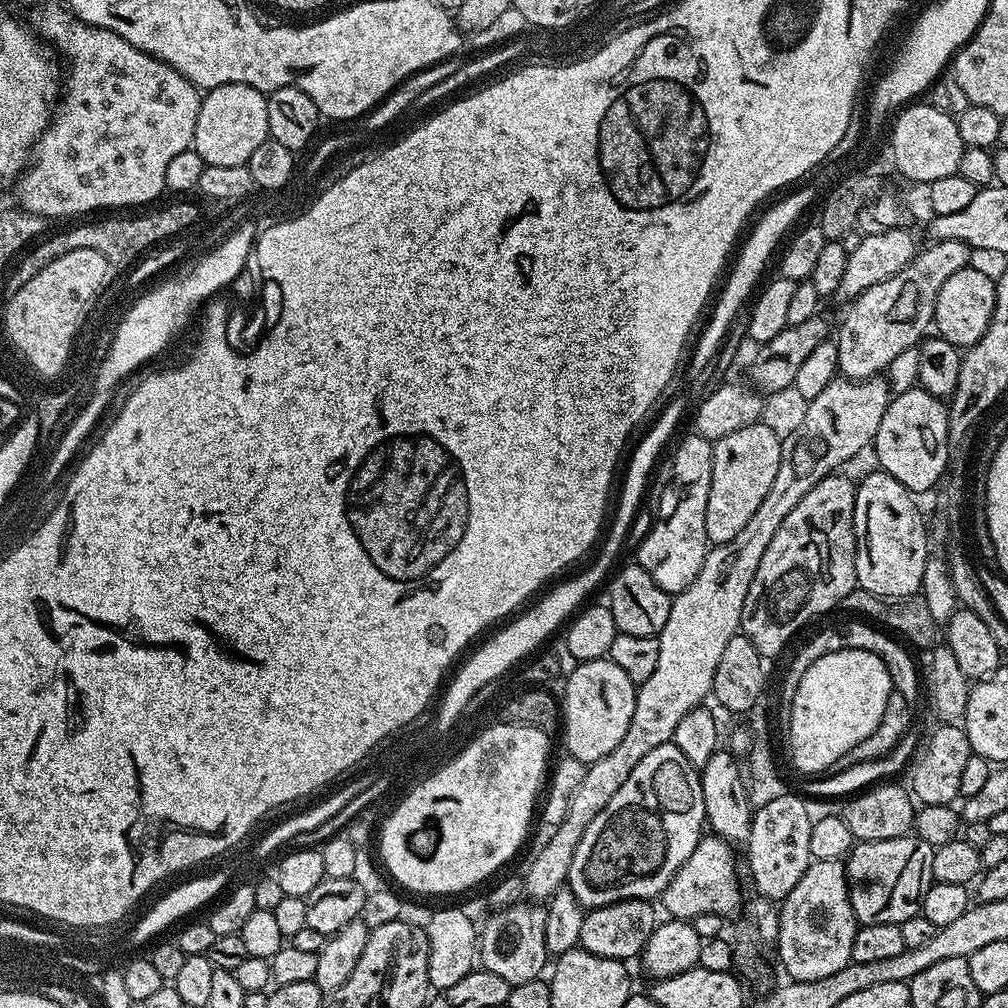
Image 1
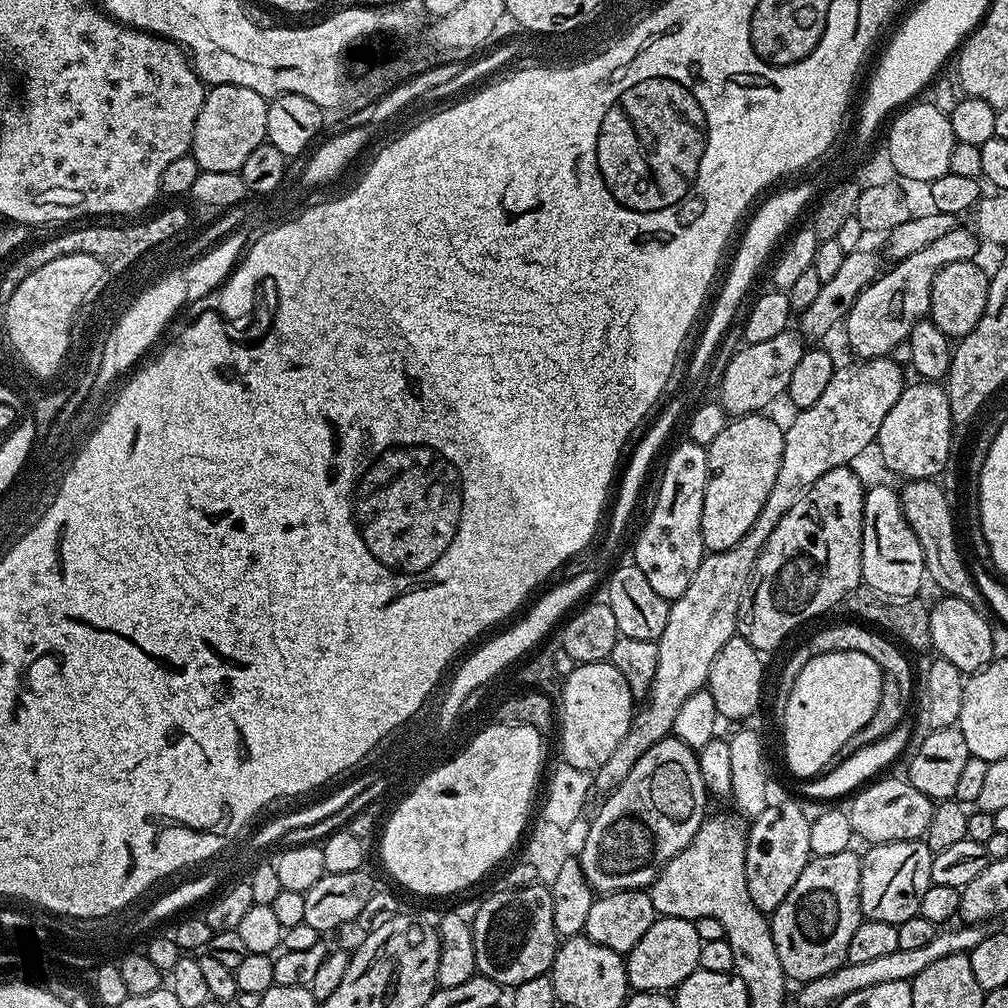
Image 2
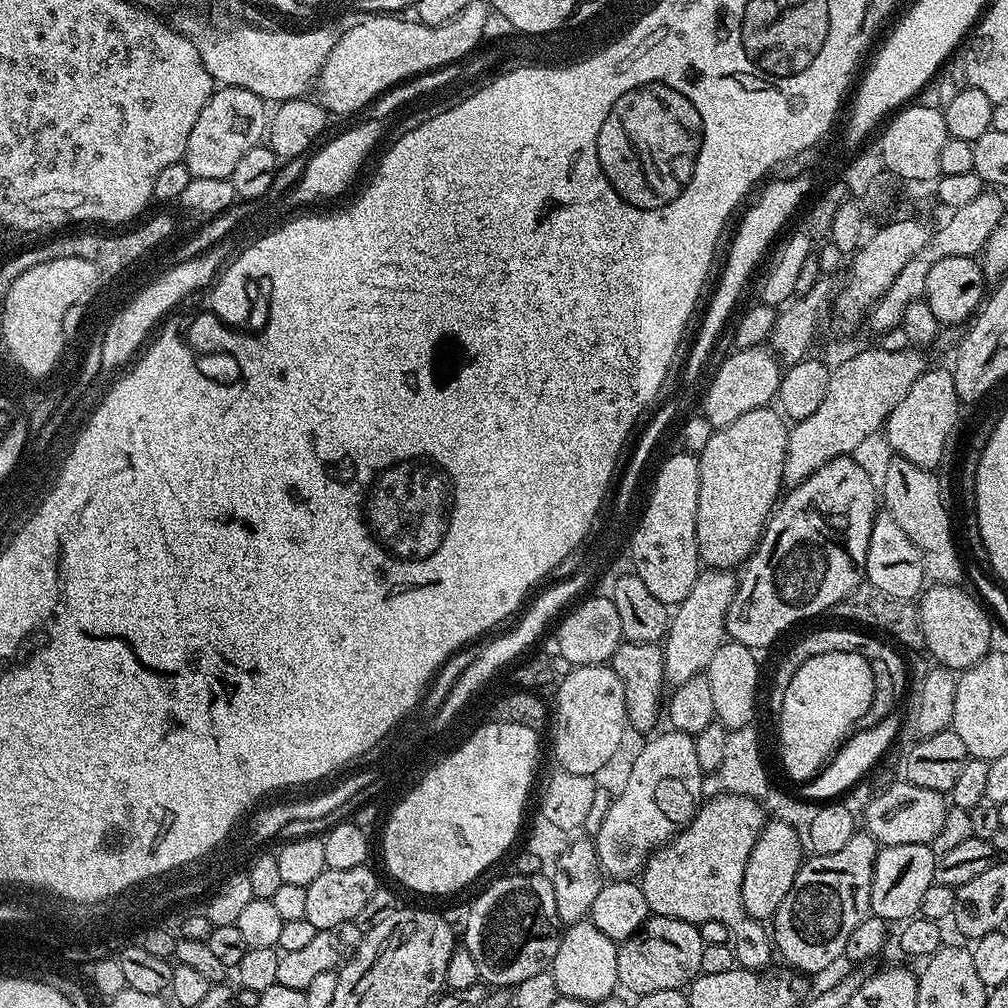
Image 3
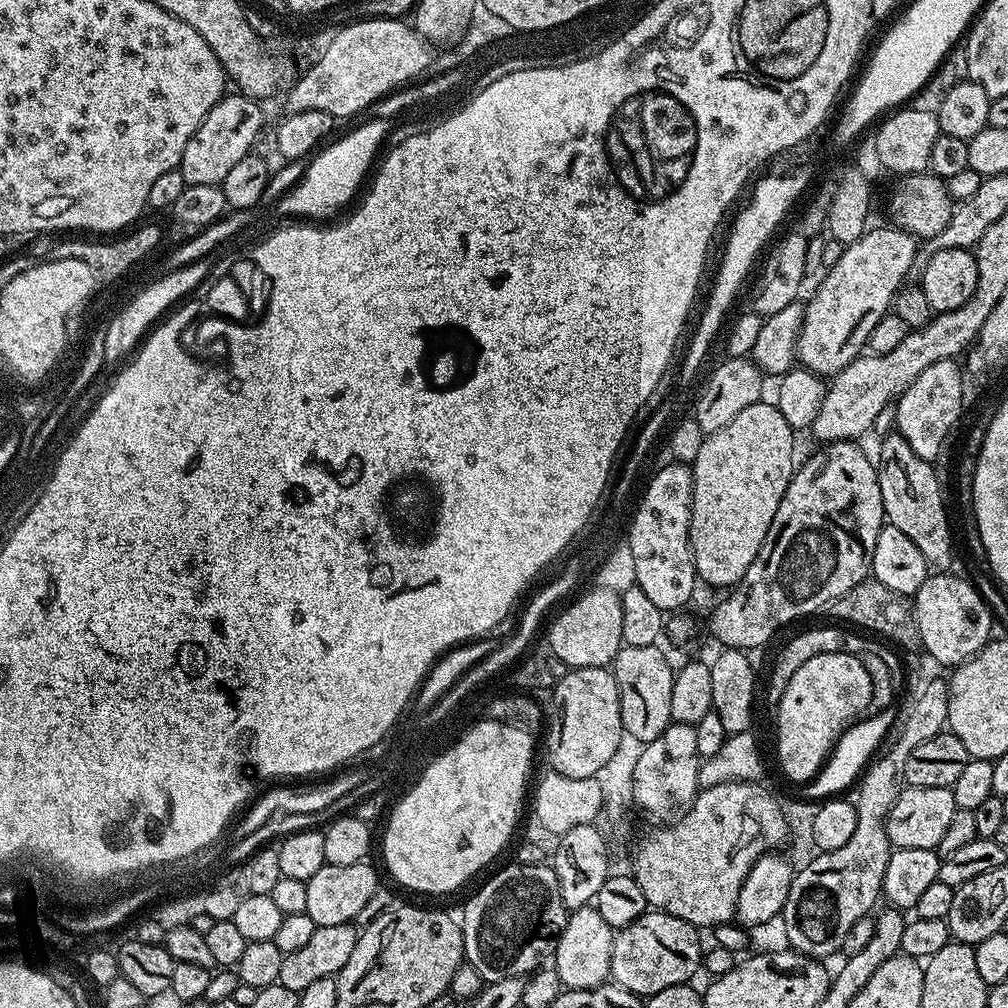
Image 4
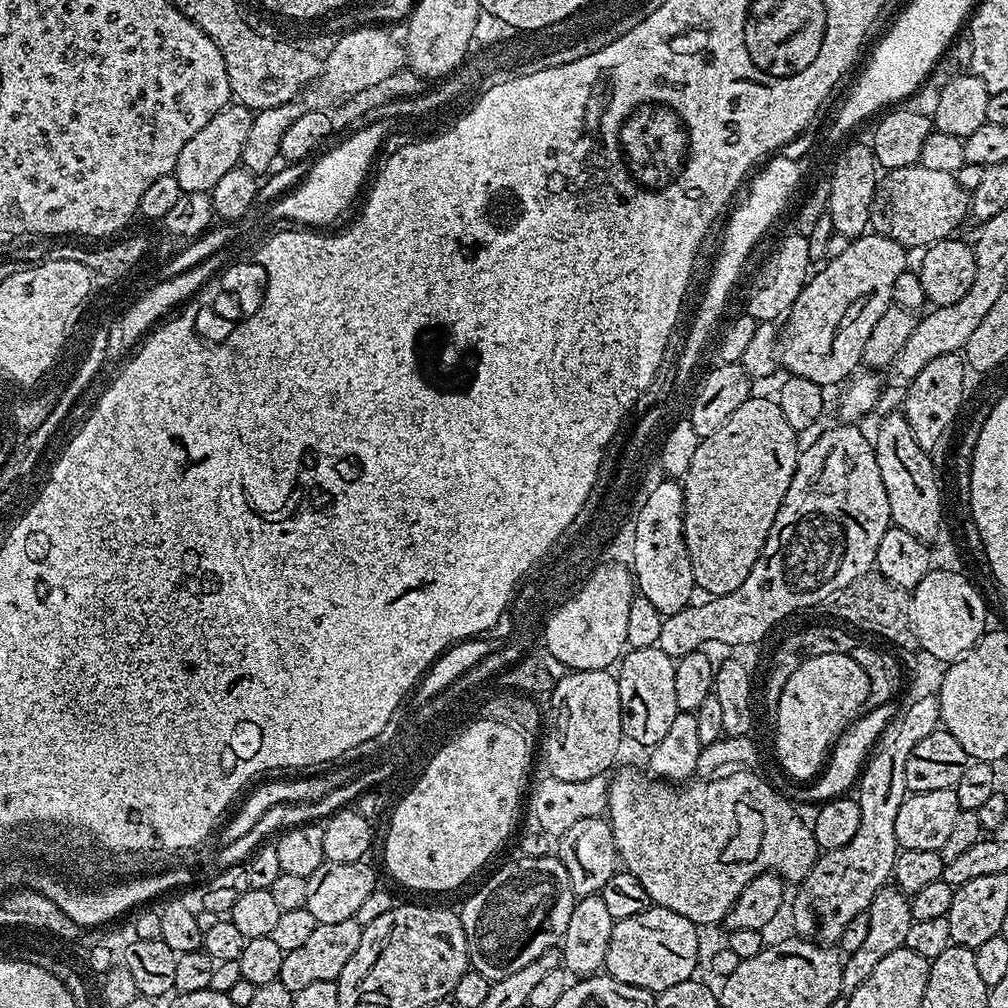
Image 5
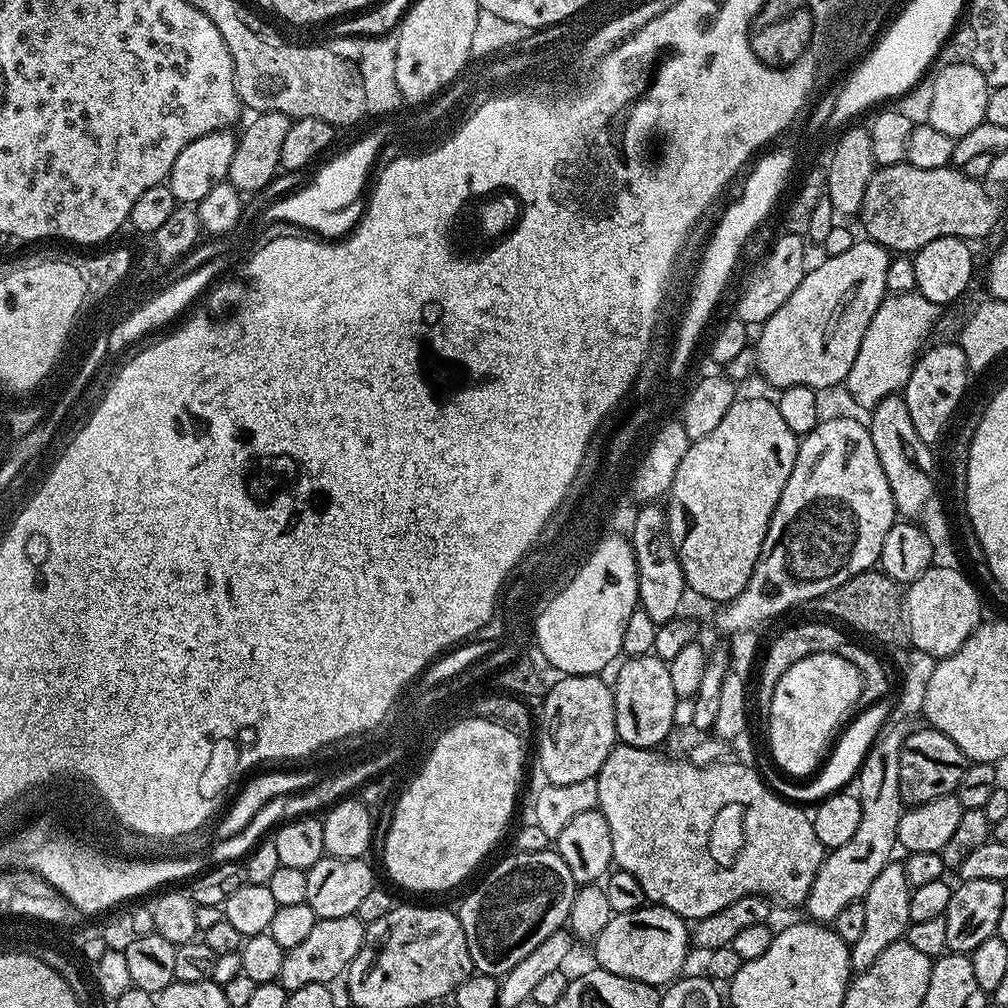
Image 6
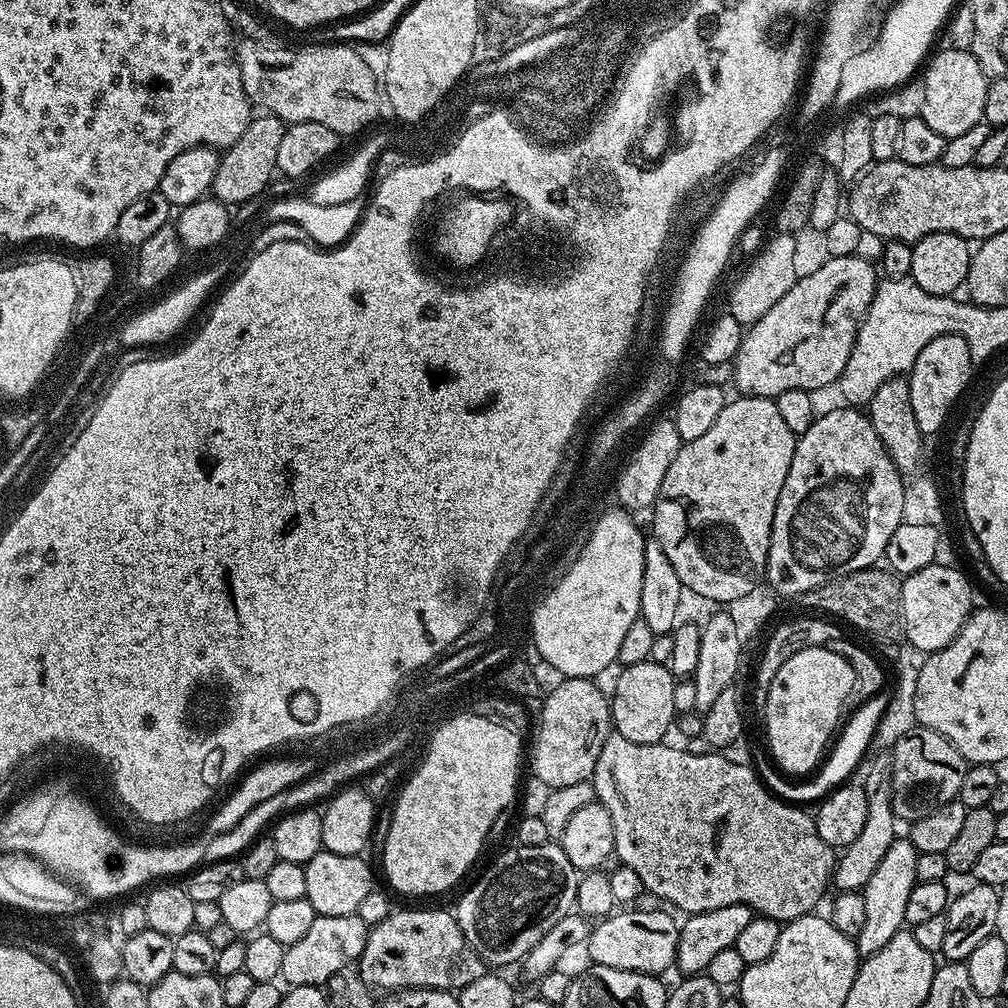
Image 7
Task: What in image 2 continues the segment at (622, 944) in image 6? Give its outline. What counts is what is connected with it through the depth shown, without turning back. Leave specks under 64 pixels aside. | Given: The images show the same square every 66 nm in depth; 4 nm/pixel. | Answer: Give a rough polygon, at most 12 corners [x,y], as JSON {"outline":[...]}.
{"outline":[[660,916],[626,954],[628,987],[675,990],[699,969],[695,923]]}

